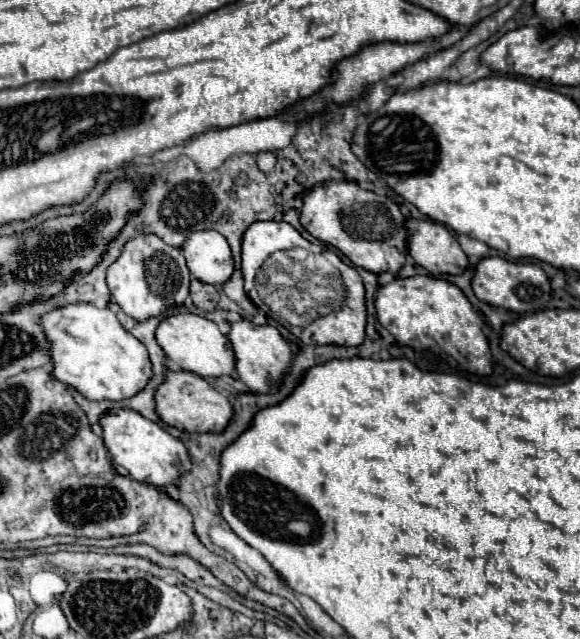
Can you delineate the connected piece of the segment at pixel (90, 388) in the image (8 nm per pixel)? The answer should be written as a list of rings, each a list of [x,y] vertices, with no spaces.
[[[72,302],[70,306],[58,306],[46,312],[42,318],[42,330],[46,340],[50,342],[50,358],[52,358],[52,376],[66,386],[76,388],[82,396],[90,400],[122,400],[134,396],[142,390],[150,378],[150,360],[144,344],[136,340],[128,330],[124,330],[110,308],[98,308],[88,302]]]

